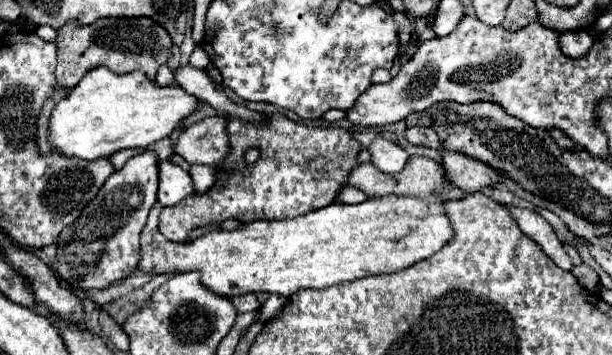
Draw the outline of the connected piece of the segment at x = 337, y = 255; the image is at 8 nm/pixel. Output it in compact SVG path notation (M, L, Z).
M368 198L362 204L348 206L342 202L332 202L326 208L290 218L290 220L256 220L246 222L236 230L212 230L190 244L176 244L164 238L158 230L158 216L164 206L156 202L150 210L146 230L142 230L142 250L140 250L140 268L150 274L182 274L182 272L200 272L202 284L222 296L242 296L250 292L268 292L280 296L292 296L300 288L328 288L340 282L366 278L374 274L396 272L436 254L446 242L452 240L452 224L444 214L446 198Z

